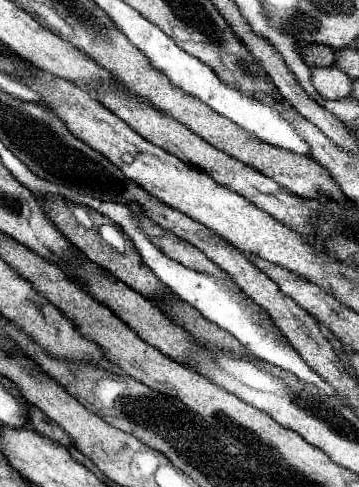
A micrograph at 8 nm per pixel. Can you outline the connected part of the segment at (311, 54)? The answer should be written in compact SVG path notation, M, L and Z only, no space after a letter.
M319 44L305 46L305 62L309 66L331 66L335 60L335 50Z

